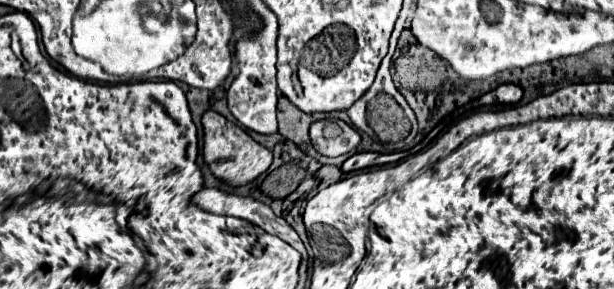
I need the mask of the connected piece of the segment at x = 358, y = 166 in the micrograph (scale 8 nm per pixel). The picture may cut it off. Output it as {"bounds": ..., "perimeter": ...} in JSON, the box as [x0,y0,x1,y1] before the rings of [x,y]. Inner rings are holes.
{"bounds":[342,152,388,172],"perimeter":[[[356,152],[352,154],[344,164],[342,164],[342,172],[356,172],[356,170],[364,170],[364,168],[372,168],[372,166],[380,166],[380,164],[388,164],[384,160],[384,154],[378,152]]]}

